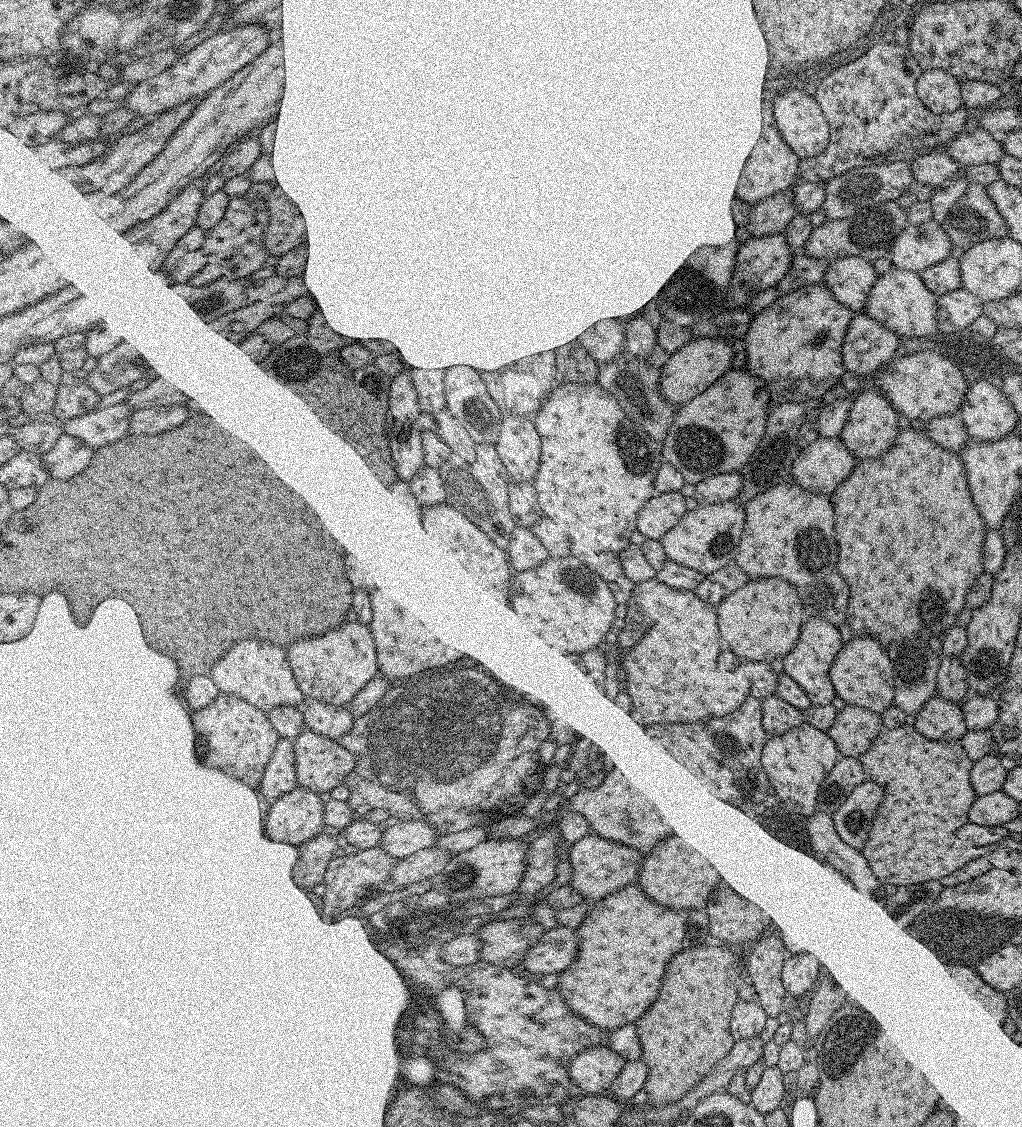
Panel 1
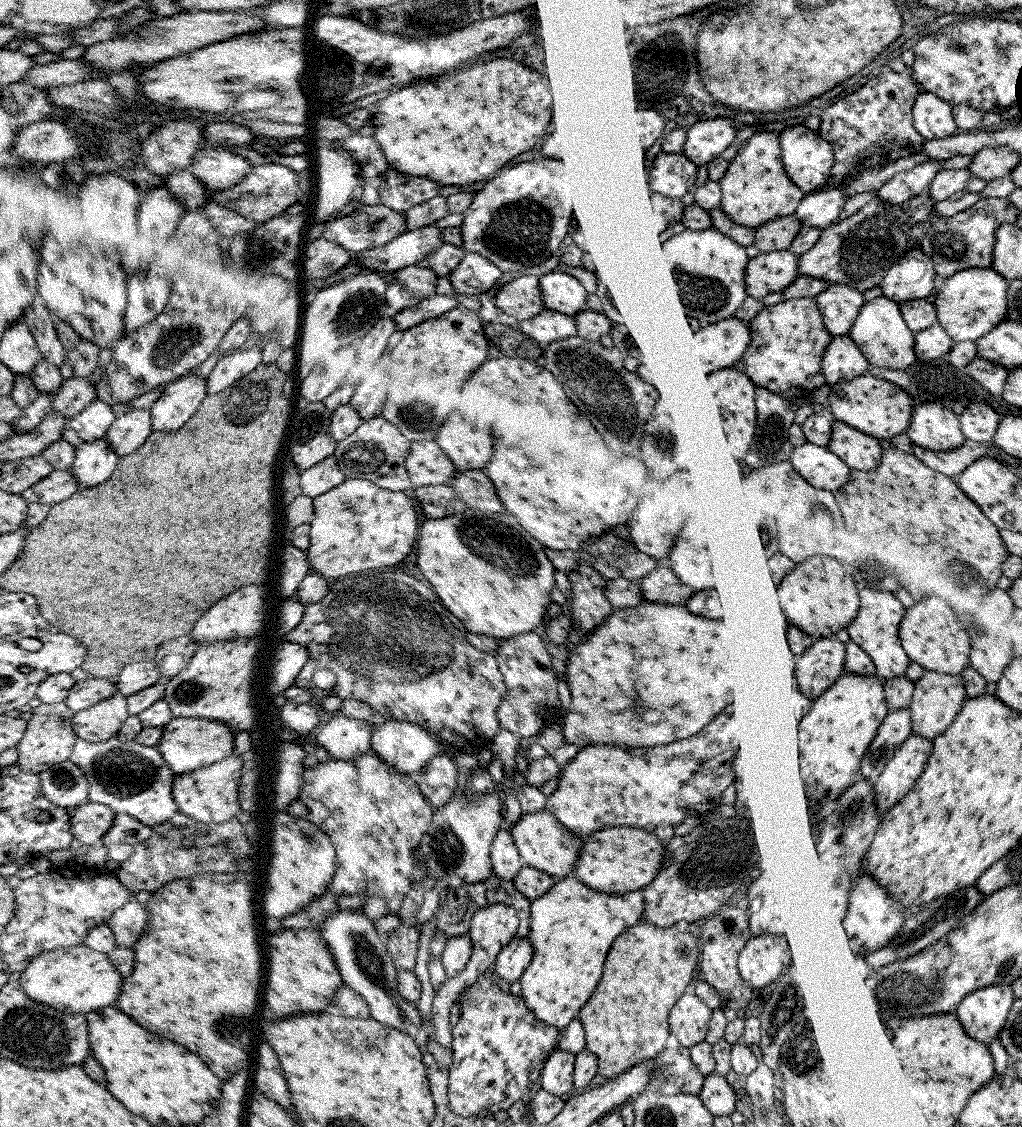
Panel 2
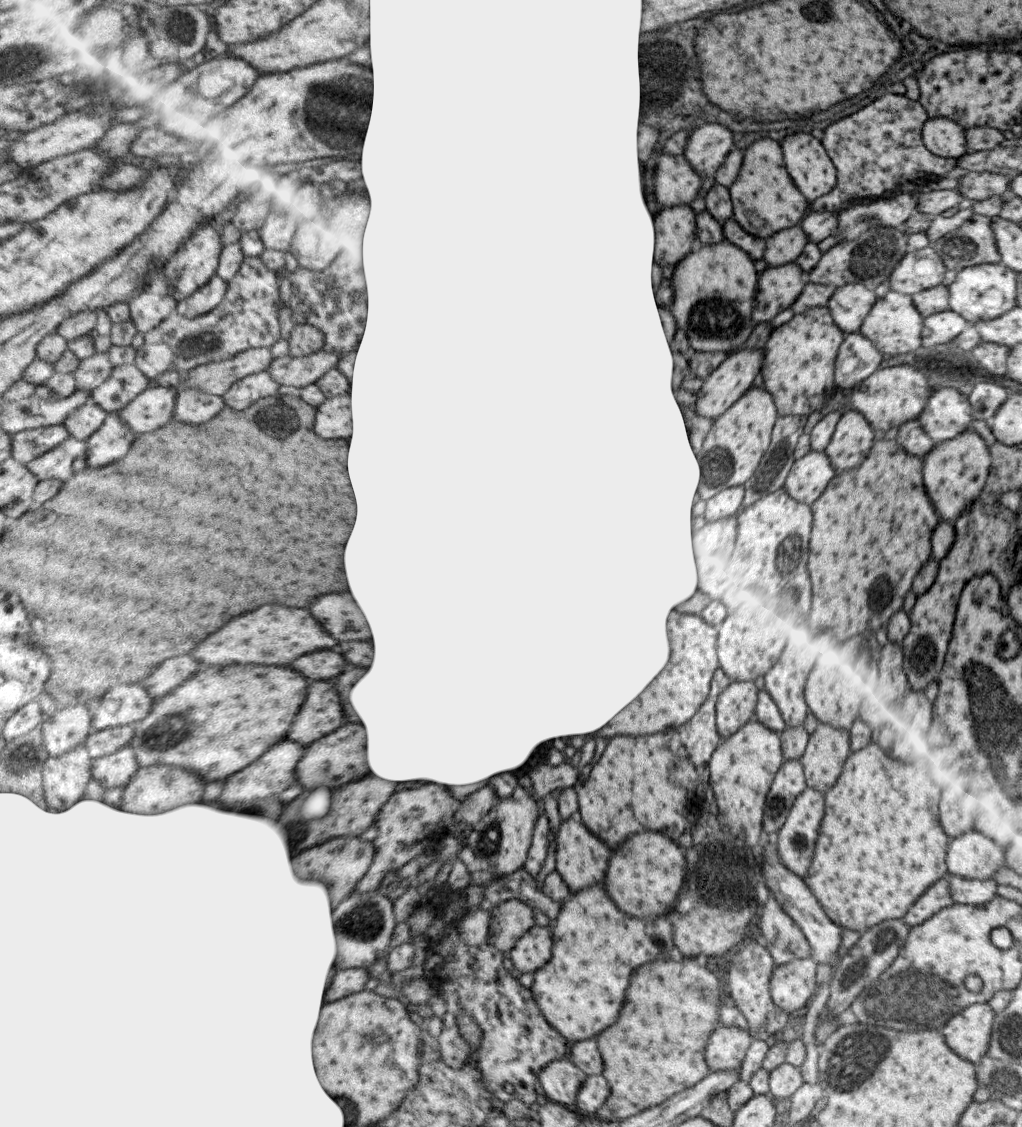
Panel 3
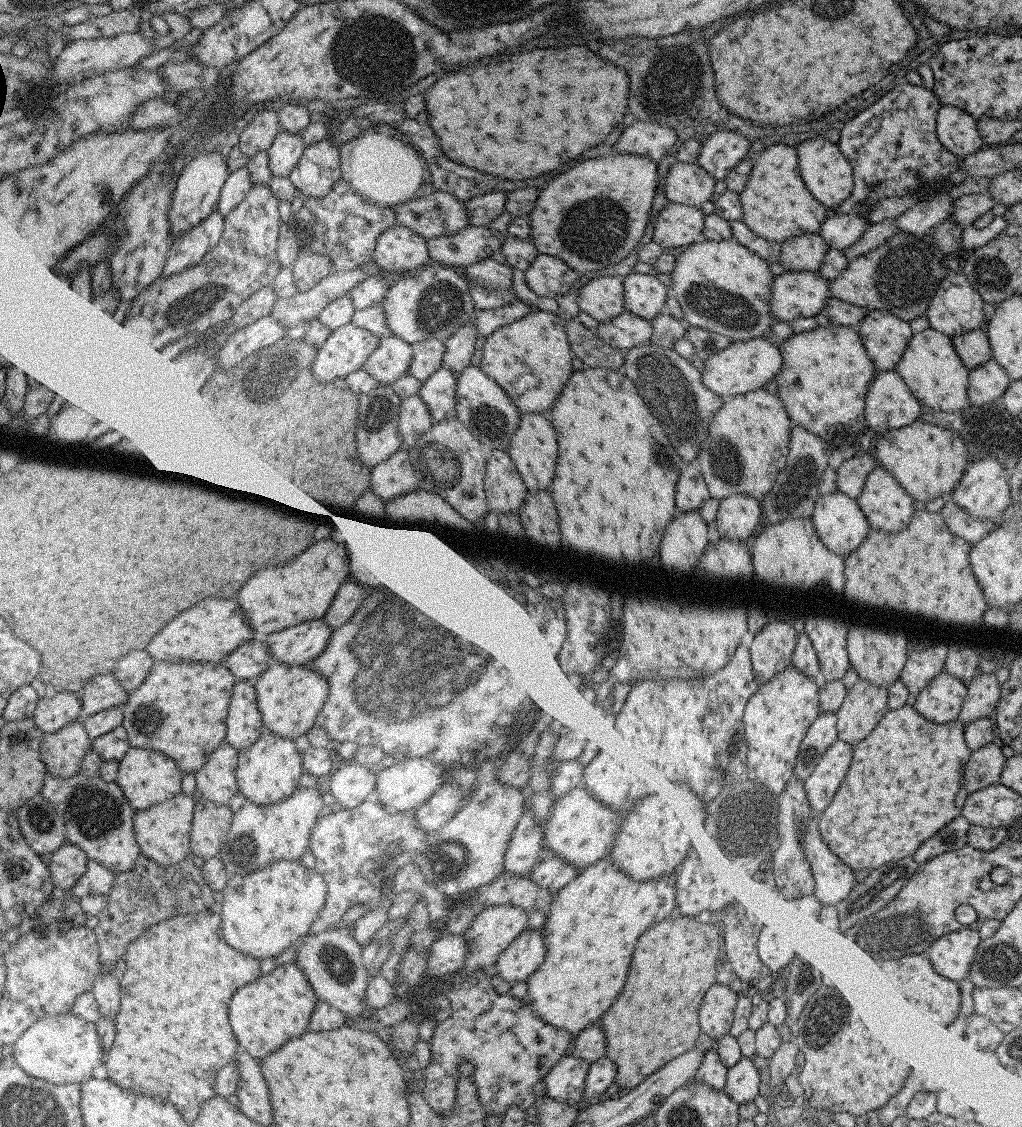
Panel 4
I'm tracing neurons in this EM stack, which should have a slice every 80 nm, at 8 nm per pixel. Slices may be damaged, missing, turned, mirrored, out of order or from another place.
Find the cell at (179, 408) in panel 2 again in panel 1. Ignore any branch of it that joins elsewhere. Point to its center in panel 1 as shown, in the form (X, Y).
(147, 421)

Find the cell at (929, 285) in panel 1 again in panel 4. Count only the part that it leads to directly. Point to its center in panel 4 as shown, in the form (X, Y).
(973, 348)

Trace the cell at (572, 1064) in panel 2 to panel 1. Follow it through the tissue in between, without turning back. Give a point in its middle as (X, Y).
(598, 1067)

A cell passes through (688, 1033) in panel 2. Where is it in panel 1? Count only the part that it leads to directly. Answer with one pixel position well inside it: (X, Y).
(744, 1021)

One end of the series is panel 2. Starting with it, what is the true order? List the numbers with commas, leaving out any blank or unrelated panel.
2, 4, 3, 1

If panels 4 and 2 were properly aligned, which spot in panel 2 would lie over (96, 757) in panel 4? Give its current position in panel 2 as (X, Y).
(136, 729)

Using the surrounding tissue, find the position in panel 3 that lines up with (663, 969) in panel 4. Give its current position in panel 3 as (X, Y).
(657, 1007)

